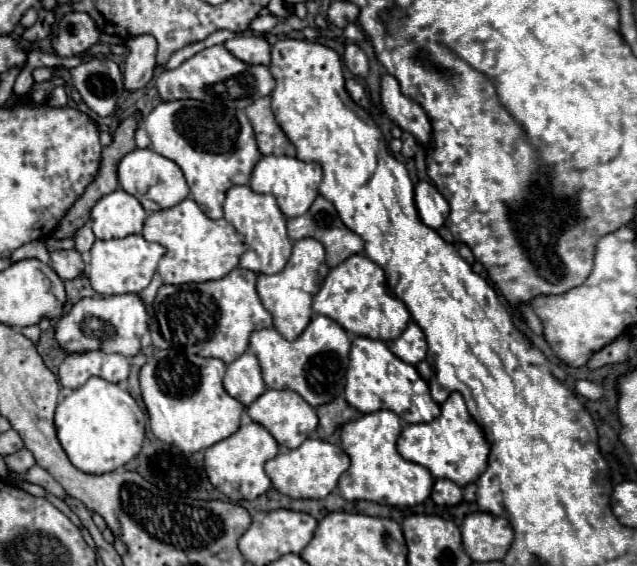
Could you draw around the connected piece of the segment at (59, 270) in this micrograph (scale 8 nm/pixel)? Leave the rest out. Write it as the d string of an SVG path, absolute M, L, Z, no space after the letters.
M75 249L67 251L53 251L51 253L51 267L61 279L75 279L83 273L85 261Z

